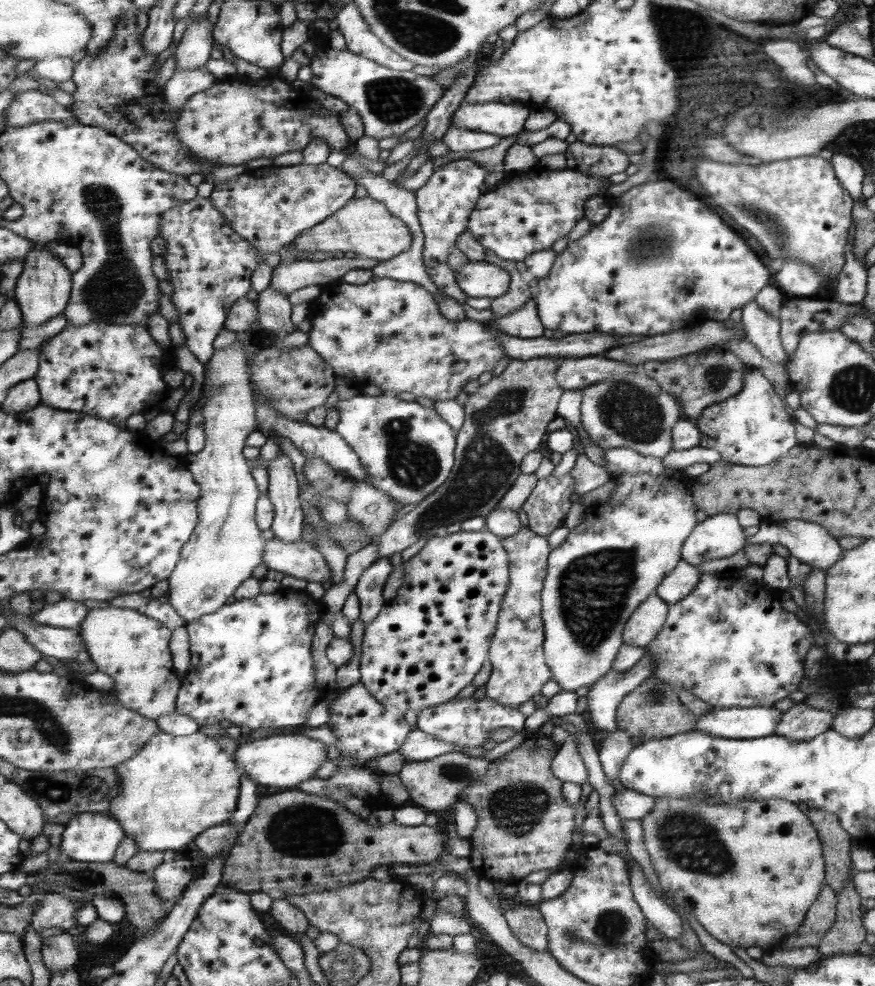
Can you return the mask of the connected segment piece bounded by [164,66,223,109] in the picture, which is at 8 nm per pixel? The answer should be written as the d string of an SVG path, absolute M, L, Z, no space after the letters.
M204 66L195 70L173 71L171 77L164 83L164 100L170 107L176 109L182 107L190 96L219 82L223 80L218 80L205 70Z

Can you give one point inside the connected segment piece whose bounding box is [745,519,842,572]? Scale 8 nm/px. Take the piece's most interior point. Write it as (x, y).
(809, 542)

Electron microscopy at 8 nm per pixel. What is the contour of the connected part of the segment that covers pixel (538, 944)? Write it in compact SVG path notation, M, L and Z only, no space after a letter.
M514 907L503 913L505 922L515 938L535 952L548 952L548 928L538 909Z

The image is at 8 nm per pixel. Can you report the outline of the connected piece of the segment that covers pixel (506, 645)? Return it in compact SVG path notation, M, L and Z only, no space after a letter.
M521 527L517 534L501 538L501 545L508 554L508 590L500 604L495 638L489 647L489 662L492 669L484 684L485 696L499 704L517 708L519 704L539 695L539 690L551 678L544 663L542 642L544 630L540 615L540 592L547 575L547 560L550 552L546 536L539 536L528 527Z

